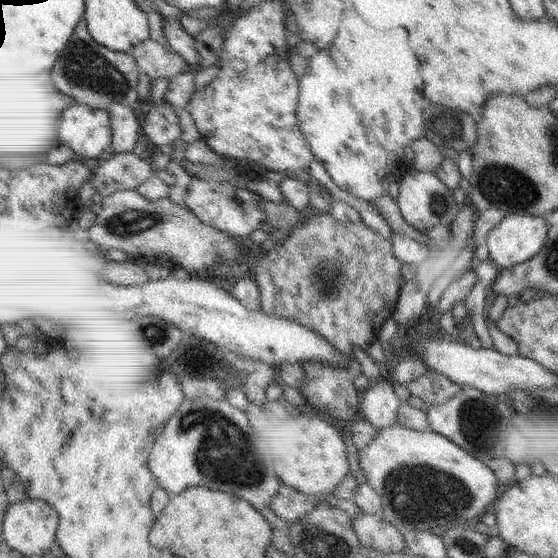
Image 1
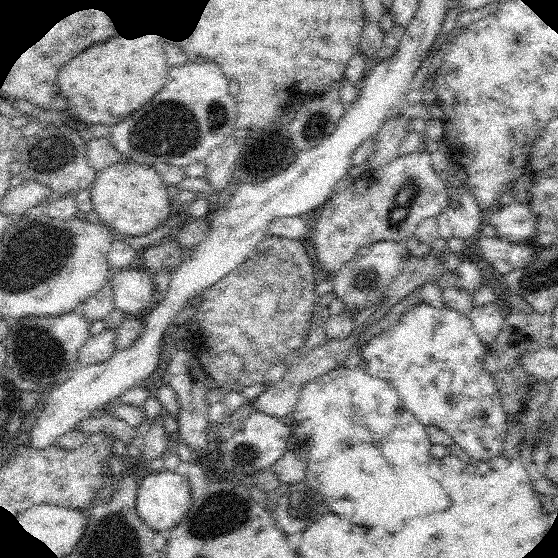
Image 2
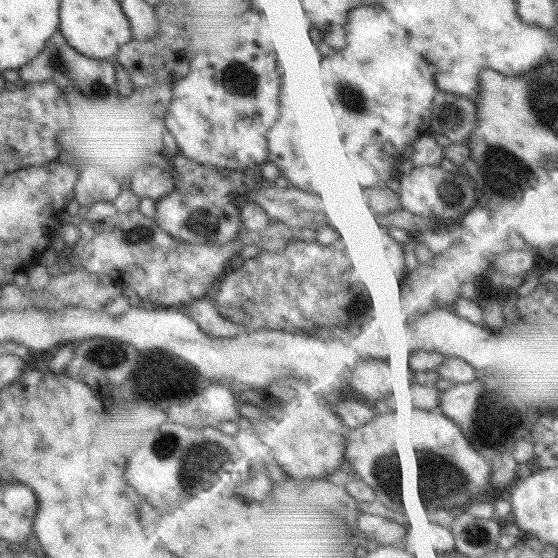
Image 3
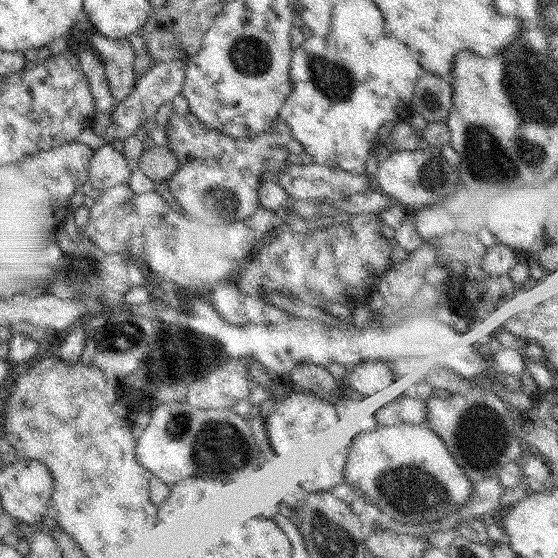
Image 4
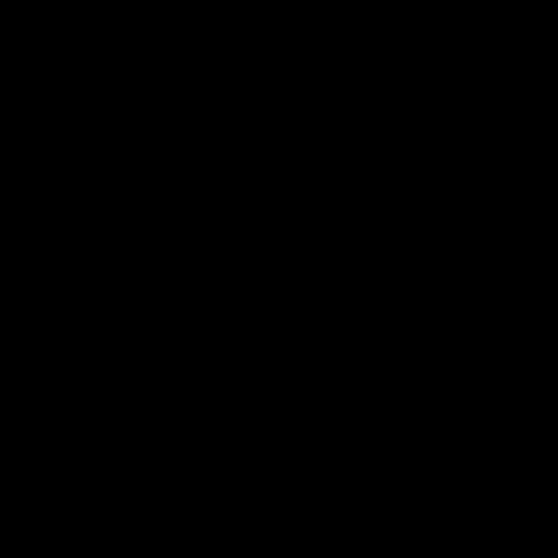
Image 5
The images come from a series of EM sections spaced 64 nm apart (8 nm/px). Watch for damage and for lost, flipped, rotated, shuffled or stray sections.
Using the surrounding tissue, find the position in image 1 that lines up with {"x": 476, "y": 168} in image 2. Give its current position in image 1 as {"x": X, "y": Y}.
{"x": 68, "y": 192}

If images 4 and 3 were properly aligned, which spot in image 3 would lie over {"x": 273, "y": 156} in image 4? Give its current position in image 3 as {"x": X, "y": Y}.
{"x": 258, "y": 180}

